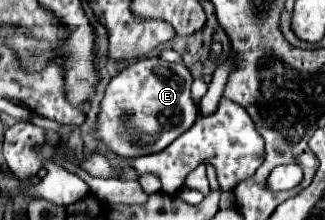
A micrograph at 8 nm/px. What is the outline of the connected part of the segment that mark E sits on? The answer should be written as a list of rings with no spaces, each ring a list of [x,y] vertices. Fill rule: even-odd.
[[[146,57],[122,69],[110,79],[102,101],[96,139],[104,141],[114,153],[124,157],[140,157],[162,151],[198,117],[198,105],[190,97],[192,73],[178,63]]]

